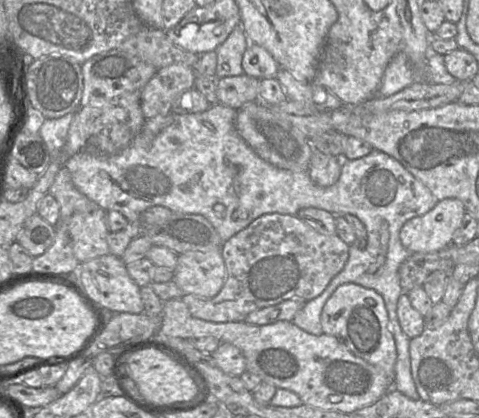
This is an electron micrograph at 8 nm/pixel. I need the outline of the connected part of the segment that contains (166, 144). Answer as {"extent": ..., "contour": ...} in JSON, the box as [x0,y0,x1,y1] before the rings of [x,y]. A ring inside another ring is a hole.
{"extent":[64,104,439,399],"contour":[[[221,104],[212,105],[208,110],[200,113],[176,114],[170,112],[167,115],[158,115],[146,119],[130,145],[120,152],[113,155],[101,155],[82,150],[70,157],[64,166],[68,169],[78,191],[105,211],[118,211],[129,222],[140,226],[141,213],[155,205],[164,206],[173,213],[199,214],[211,223],[222,242],[248,227],[255,219],[270,213],[296,215],[302,209],[317,208],[335,216],[350,214],[357,217],[367,231],[366,247],[358,249],[350,245],[349,258],[343,270],[332,279],[319,296],[304,304],[292,322],[310,334],[322,335],[324,334],[321,324],[323,307],[340,285],[354,283],[375,290],[385,301],[389,315],[389,329],[395,339],[397,360],[393,388],[411,399],[420,399],[411,374],[409,354],[411,338],[402,330],[397,316],[398,301],[403,294],[399,269],[402,263],[413,254],[403,246],[399,235],[405,222],[426,214],[435,207],[439,200],[400,162],[376,149],[362,158],[343,159],[338,181],[329,187],[320,187],[311,180],[308,170],[301,172],[283,170],[260,158],[238,134],[235,128],[236,116],[237,109]],[[379,254],[385,255],[385,263],[375,273],[369,273],[369,267],[376,262]]]}

